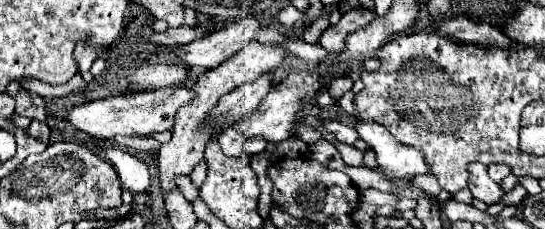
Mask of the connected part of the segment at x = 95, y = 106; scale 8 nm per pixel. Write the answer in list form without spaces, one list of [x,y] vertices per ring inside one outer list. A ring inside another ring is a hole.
[[[180,88],[180,92],[136,92],[136,96],[110,96],[104,100],[94,100],[70,110],[68,120],[82,132],[94,138],[114,138],[114,136],[130,136],[130,134],[150,134],[172,130],[178,108],[190,104],[196,94],[188,88]]]

